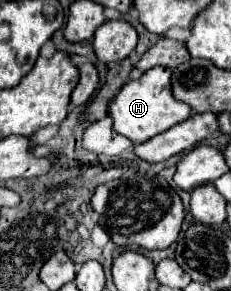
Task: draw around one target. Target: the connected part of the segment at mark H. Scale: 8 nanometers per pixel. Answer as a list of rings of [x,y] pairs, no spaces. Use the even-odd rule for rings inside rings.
[[[152,67],[140,79],[128,81],[116,93],[116,99],[112,99],[112,103],[108,105],[108,115],[112,117],[112,127],[116,133],[128,137],[132,143],[144,143],[154,135],[160,135],[170,127],[186,121],[192,115],[192,109],[172,97],[170,69]]]

